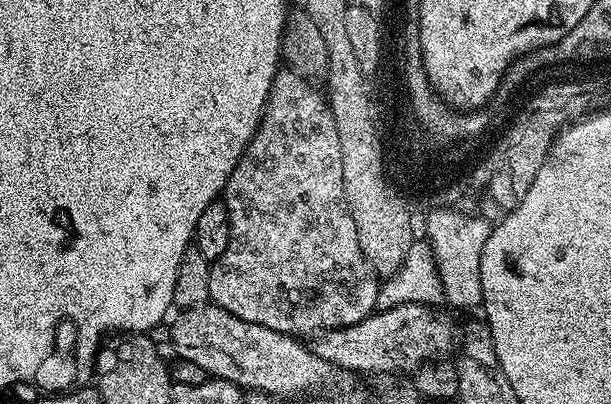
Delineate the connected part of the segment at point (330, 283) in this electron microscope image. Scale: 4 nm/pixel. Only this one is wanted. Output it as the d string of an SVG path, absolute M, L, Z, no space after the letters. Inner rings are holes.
M281 69L275 74L263 116L259 122L257 133L249 141L241 161L229 173L227 183L223 186L221 201L227 206L229 213L229 245L225 245L225 253L217 257L211 264L209 273L210 302L216 307L233 313L241 321L249 321L257 325L265 325L265 329L280 331L283 335L296 337L318 336L322 332L341 329L356 325L376 310L375 302L381 284L380 276L369 265L365 253L361 253L363 241L357 239L357 225L353 225L353 217L349 213L349 205L345 201L345 185L343 184L343 166L341 165L341 145L337 137L337 125L333 121L331 105L327 102L324 92L319 91L314 82L300 77L290 69Z

